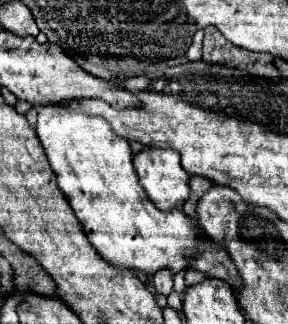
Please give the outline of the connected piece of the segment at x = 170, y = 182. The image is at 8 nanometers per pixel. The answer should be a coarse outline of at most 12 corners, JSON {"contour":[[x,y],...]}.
{"contour":[[146,147],[132,157],[158,209],[184,205],[190,175],[178,151]]}

